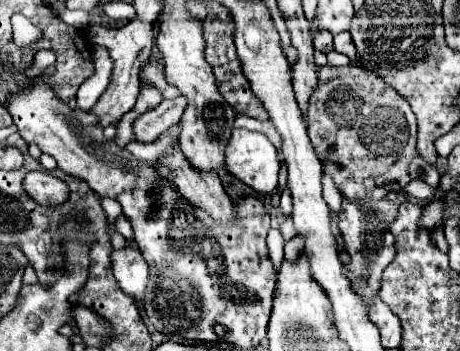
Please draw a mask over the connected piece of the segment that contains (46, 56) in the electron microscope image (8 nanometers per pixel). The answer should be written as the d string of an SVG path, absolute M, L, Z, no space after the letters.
M39 50L34 56L32 66L28 68L28 70L24 70L24 72L26 72L28 78L35 78L39 76L45 68L54 65L55 60L55 54L51 50Z

